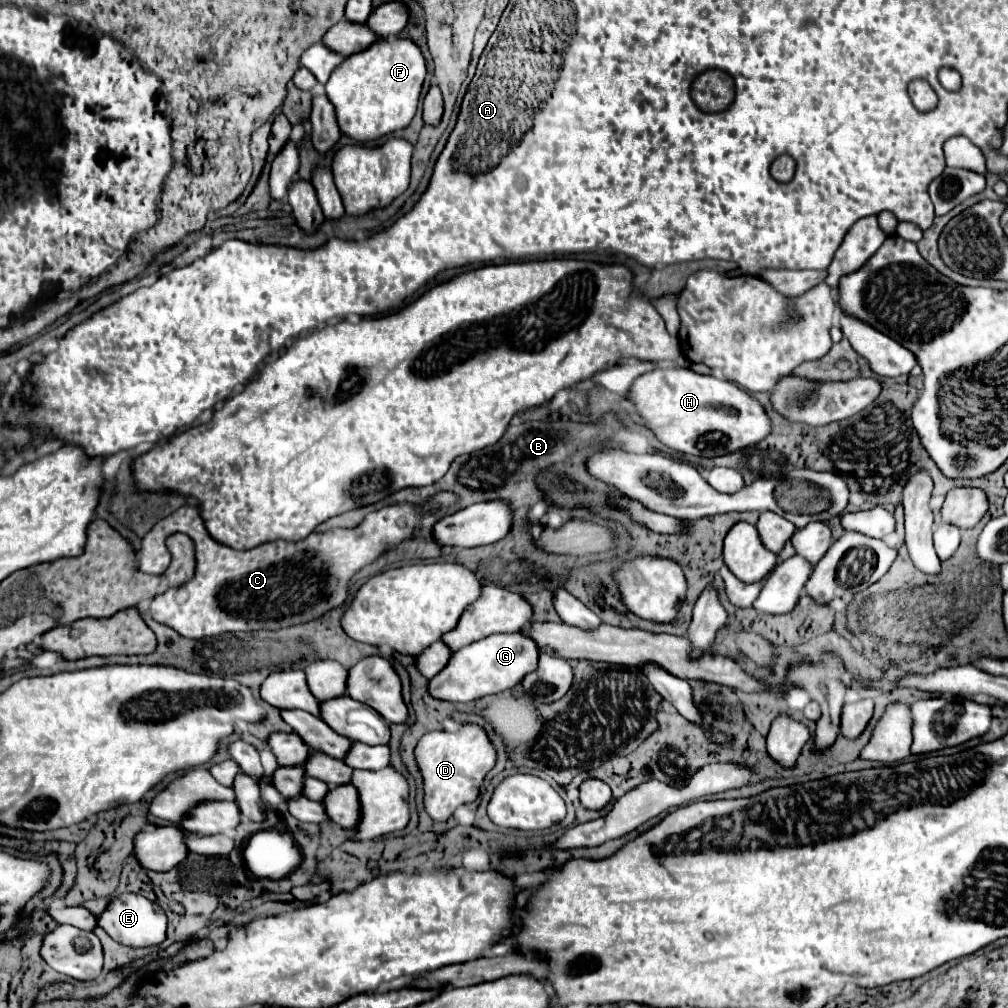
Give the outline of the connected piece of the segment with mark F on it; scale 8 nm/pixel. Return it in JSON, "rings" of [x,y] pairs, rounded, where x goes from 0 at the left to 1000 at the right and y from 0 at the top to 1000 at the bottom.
{"rings":[[[393,36],[389,42],[379,38],[363,50],[341,58],[323,83],[323,93],[333,107],[337,129],[351,139],[365,141],[405,125],[415,107],[421,75],[421,54],[407,38]]]}

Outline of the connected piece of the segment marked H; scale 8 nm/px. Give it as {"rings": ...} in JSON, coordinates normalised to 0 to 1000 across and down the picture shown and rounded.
{"rings":[[[651,365],[633,373],[625,395],[631,409],[643,419],[657,440],[667,446],[710,454],[756,438],[766,429],[766,417],[758,403],[728,379],[690,371],[685,365]]]}

